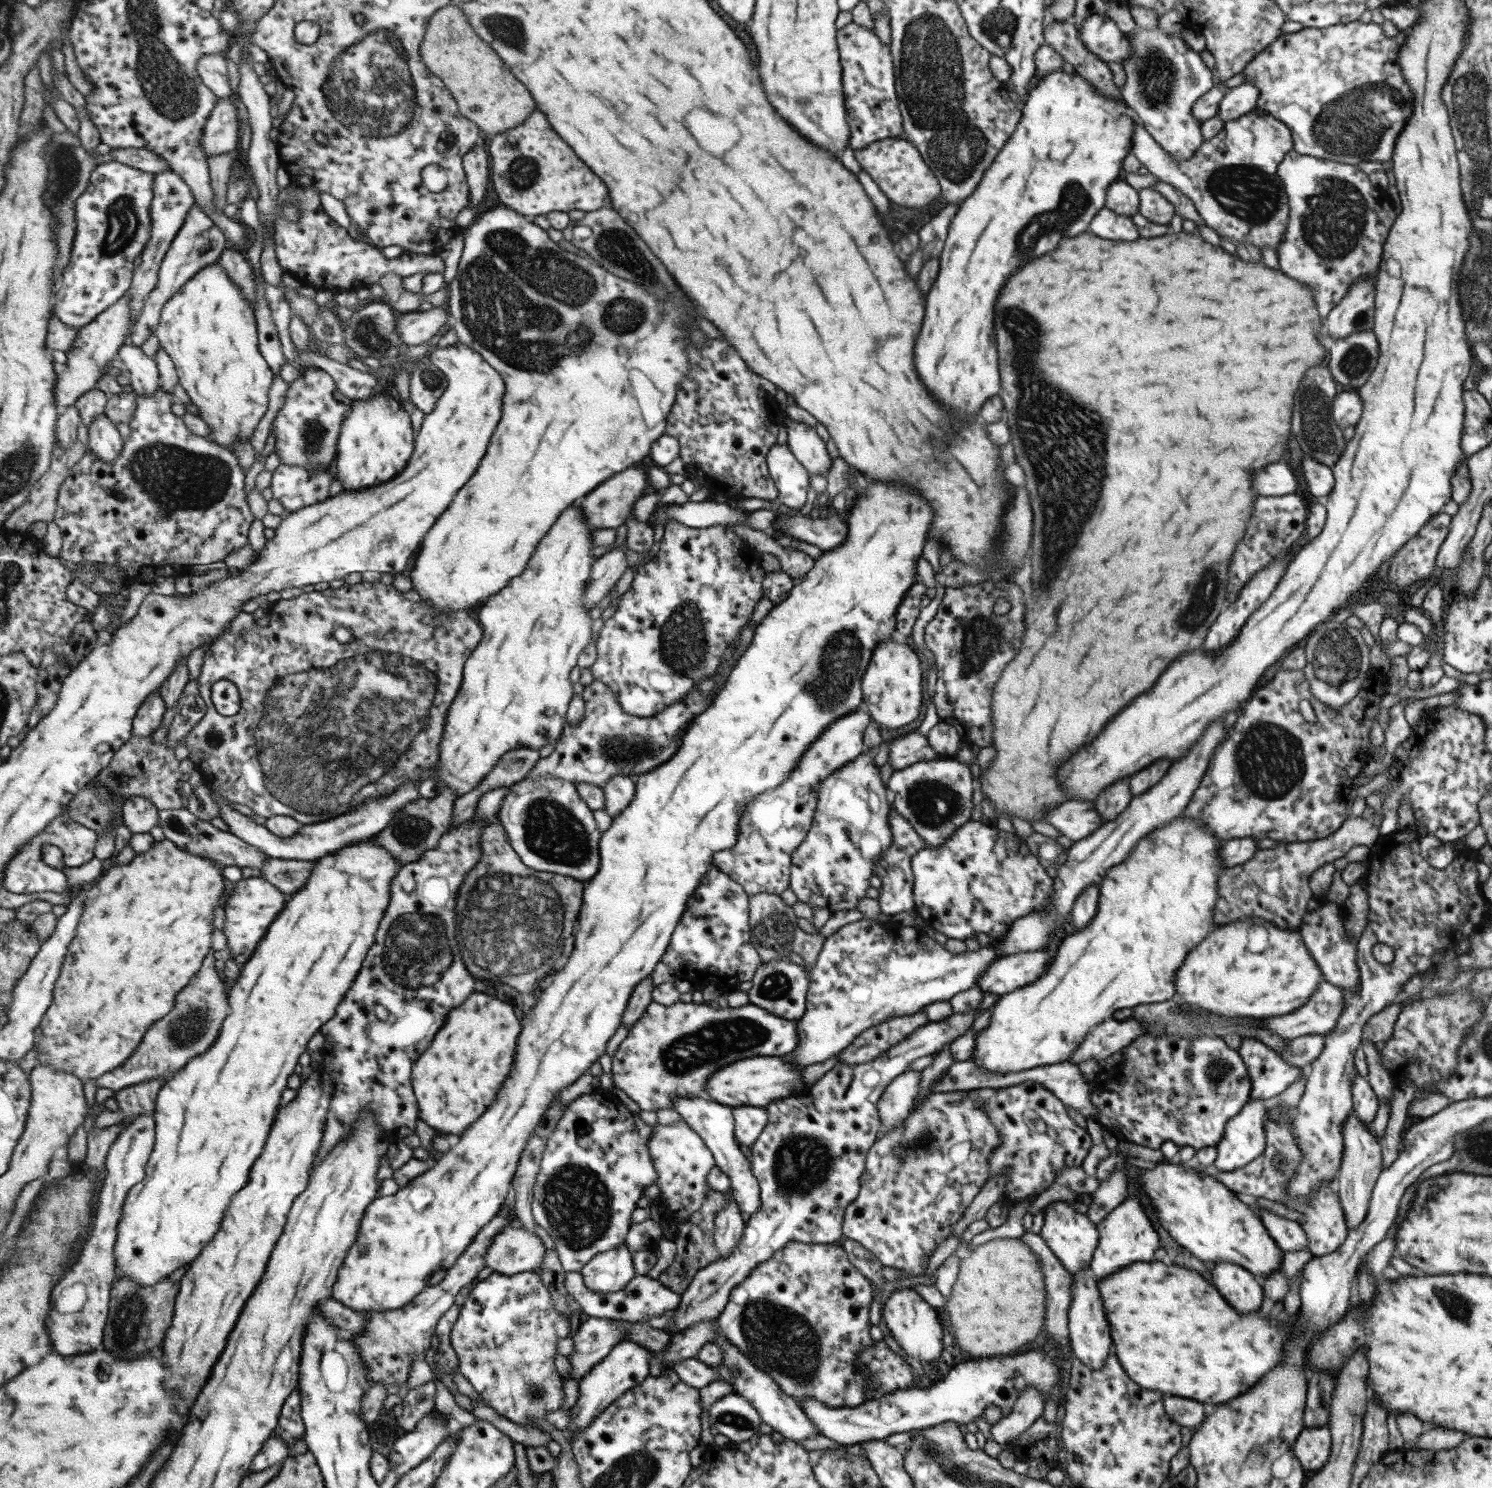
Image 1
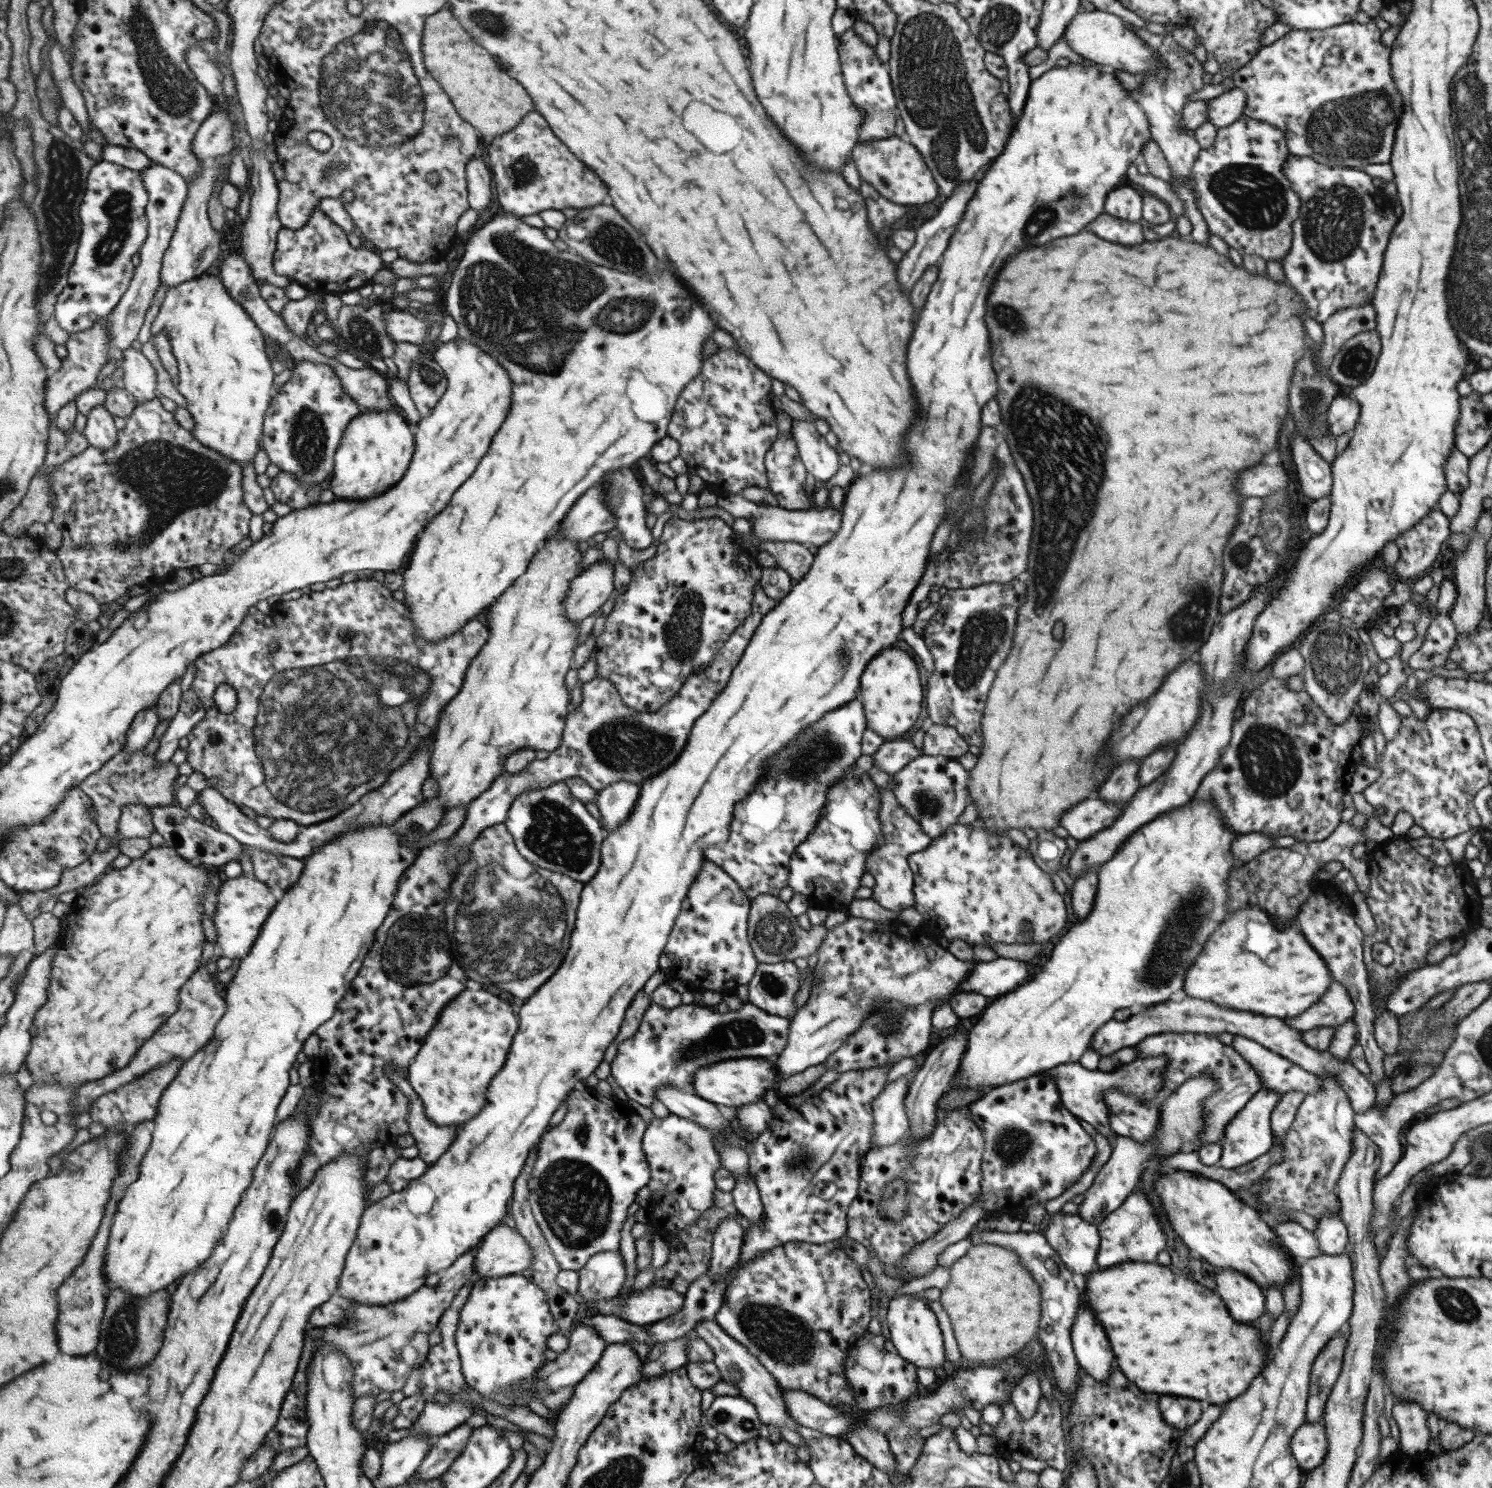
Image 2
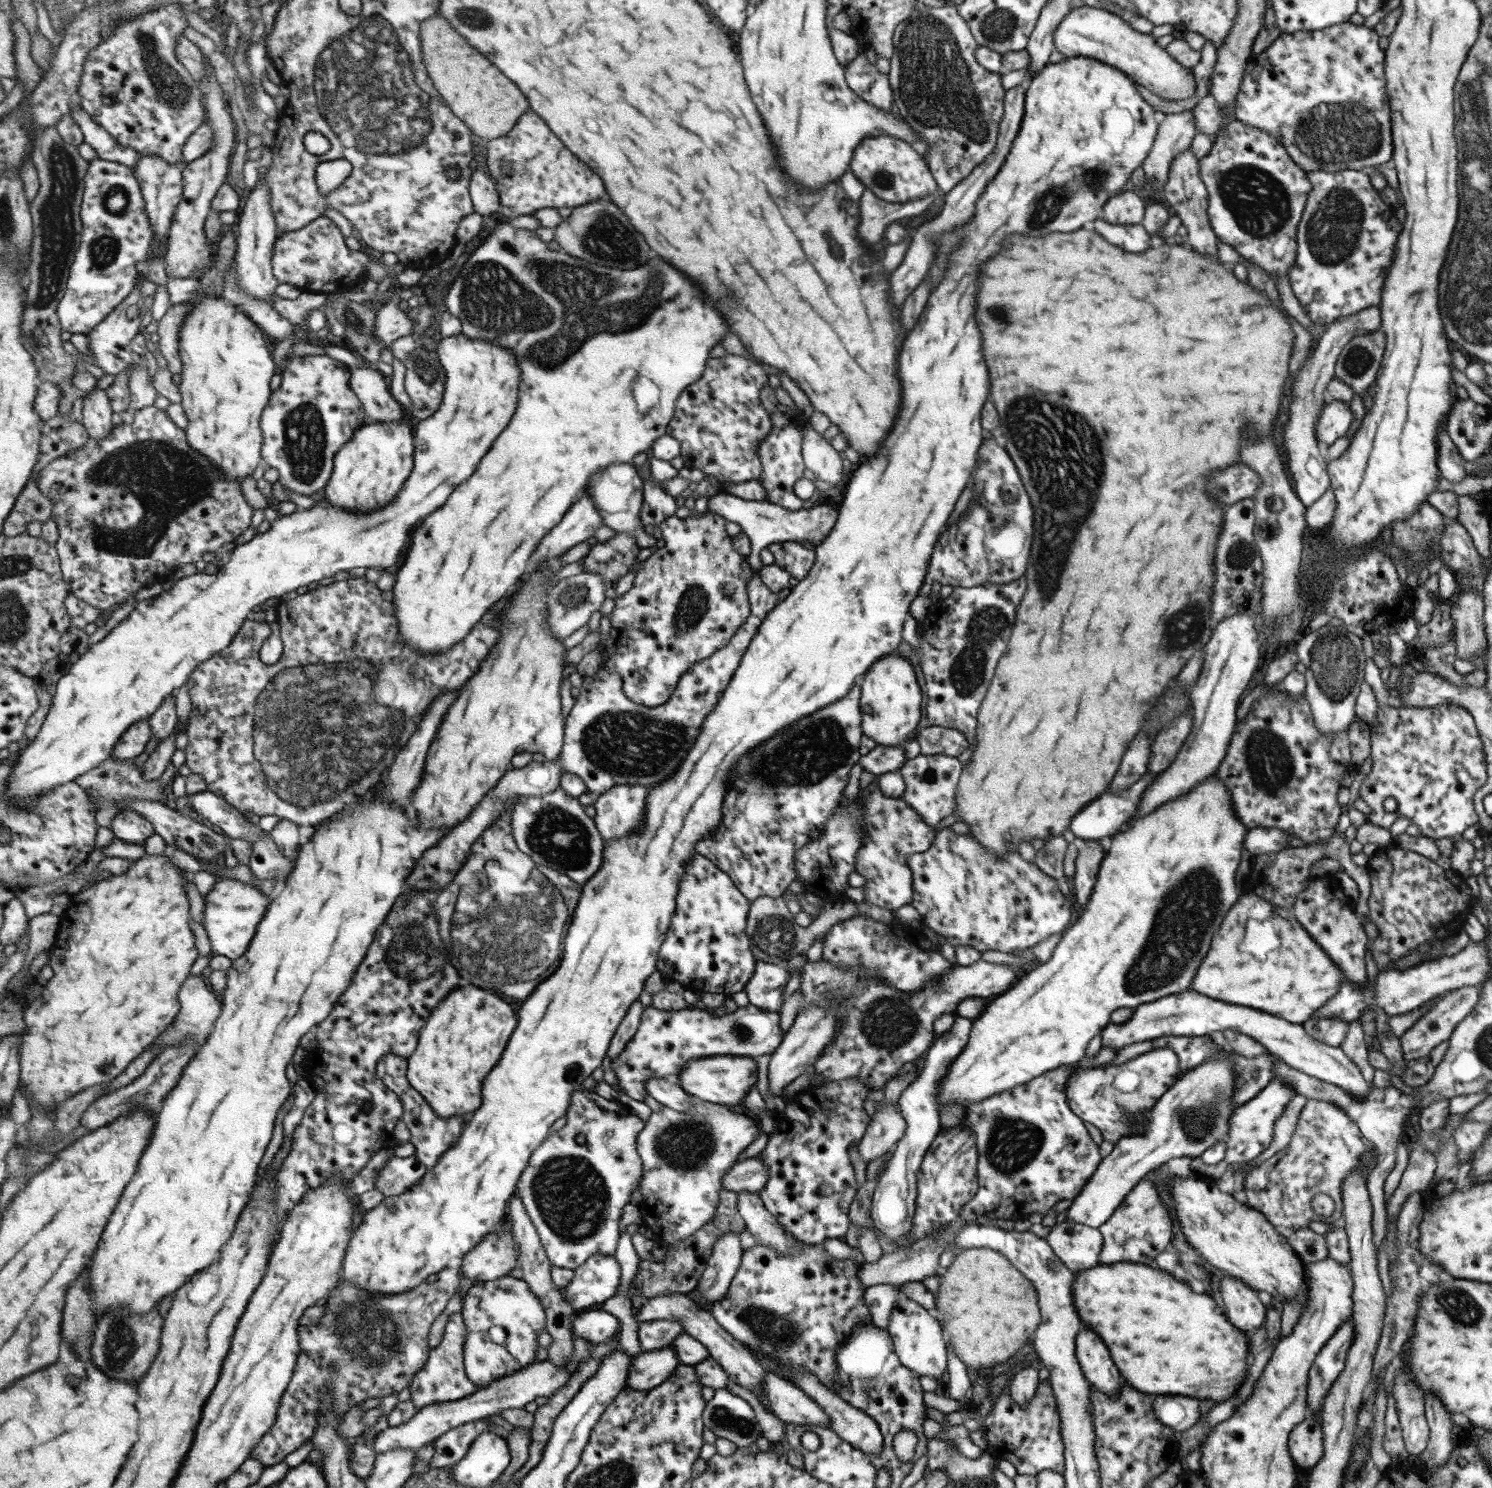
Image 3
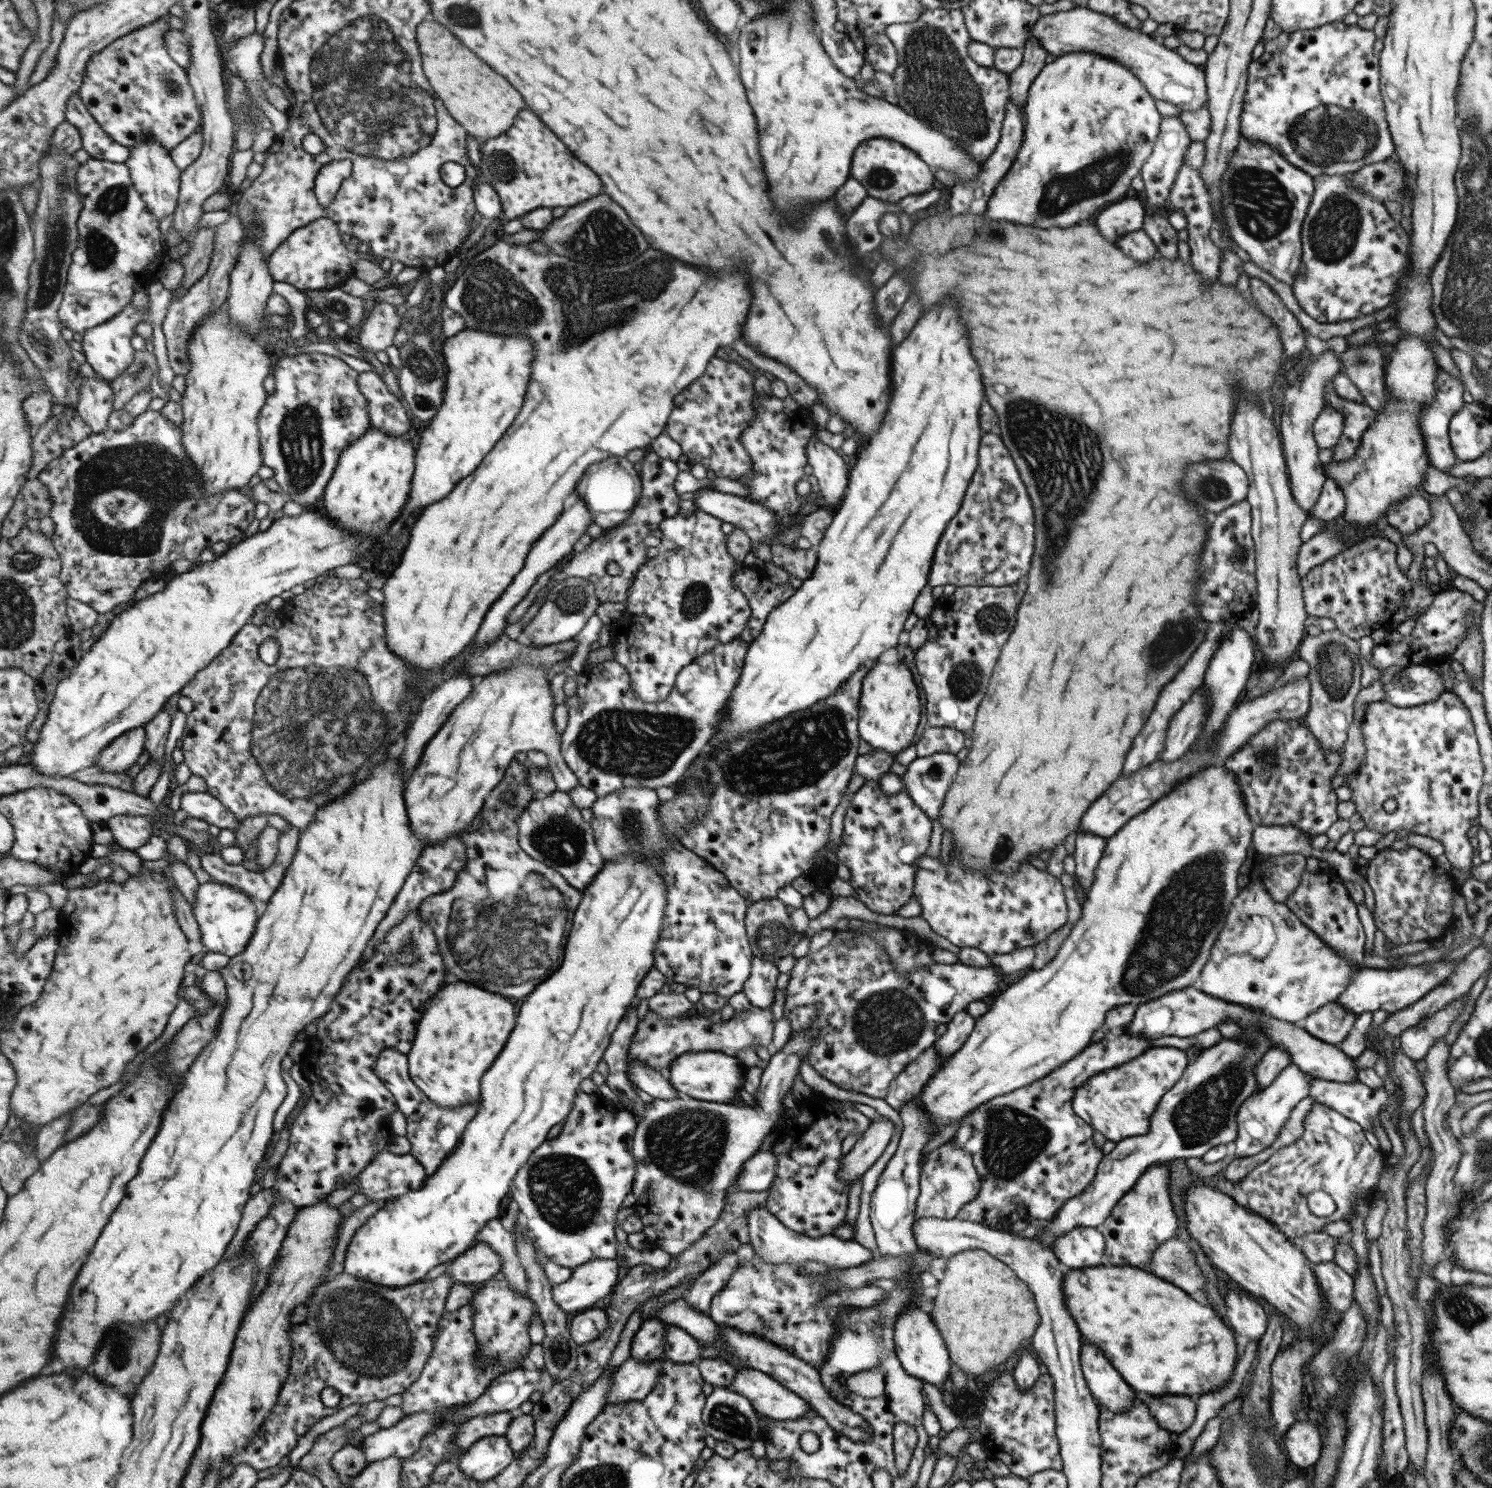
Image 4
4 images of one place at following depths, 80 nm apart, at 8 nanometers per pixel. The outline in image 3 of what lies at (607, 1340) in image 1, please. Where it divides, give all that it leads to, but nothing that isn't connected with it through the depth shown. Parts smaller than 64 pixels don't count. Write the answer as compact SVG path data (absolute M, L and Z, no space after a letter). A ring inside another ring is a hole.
M574 1336L573 1359L566 1366L555 1365L550 1361L538 1362L527 1369L520 1370L519 1373L513 1373L493 1381L491 1385L480 1388L471 1396L451 1402L439 1402L419 1409L411 1420L401 1423L399 1426L389 1426L376 1436L374 1442L376 1454L383 1454L398 1448L410 1448L418 1451L427 1443L435 1442L440 1436L458 1426L487 1419L487 1416L491 1416L491 1414L501 1415L504 1410L510 1408L523 1408L525 1404L533 1402L539 1396L549 1398L571 1378L571 1375L580 1367L580 1364L583 1364L583 1361L591 1358L591 1349L594 1344L595 1342Z

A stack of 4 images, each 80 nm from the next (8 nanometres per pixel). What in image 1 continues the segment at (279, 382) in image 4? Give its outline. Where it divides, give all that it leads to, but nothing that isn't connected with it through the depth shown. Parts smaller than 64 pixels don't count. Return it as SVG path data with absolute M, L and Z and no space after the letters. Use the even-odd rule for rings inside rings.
M302 367L300 377L289 384L285 396L271 427L275 450L281 462L304 466L307 470L332 464L337 457L340 434L352 409L353 400L339 390L331 374L319 367Z

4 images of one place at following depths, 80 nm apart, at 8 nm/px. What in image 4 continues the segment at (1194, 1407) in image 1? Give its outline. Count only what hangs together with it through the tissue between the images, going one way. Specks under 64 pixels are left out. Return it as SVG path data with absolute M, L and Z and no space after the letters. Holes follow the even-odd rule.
M1161 1395L1149 1399L1149 1414L1161 1428L1180 1433L1193 1422L1196 1403L1189 1396Z

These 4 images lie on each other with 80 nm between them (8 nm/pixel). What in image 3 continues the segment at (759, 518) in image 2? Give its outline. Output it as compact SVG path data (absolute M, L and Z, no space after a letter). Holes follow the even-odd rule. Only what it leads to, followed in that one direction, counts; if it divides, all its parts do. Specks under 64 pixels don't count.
M718 492L707 498L706 510L718 514L721 518L724 518L726 522L735 522L735 524L739 525L743 534L748 536L750 552L746 556L746 561L749 565L749 569L754 573L758 573L762 567L759 558L759 550L761 550L761 548L766 548L769 544L783 541L797 543L811 542L811 544L816 546L827 536L827 533L831 530L837 518L835 504L828 500L824 502L811 502L805 508L791 511L771 504L766 500L743 500L727 492L725 494Z

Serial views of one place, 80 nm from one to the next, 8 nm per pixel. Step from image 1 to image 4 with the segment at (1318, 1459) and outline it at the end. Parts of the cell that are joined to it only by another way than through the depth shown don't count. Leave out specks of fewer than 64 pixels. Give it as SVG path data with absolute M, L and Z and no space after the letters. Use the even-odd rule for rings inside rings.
M1309 1420L1293 1423L1281 1440L1282 1451L1299 1467L1311 1467L1315 1464L1322 1446L1317 1427Z

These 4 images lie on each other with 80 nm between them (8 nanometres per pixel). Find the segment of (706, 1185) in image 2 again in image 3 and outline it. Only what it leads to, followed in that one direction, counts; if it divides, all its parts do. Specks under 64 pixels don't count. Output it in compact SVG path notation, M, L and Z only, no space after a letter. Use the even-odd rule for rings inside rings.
M693 1100L693 1106L684 1113L662 1106L659 1112L645 1120L645 1126L638 1134L637 1146L643 1162L644 1174L638 1190L641 1201L638 1204L642 1217L641 1226L651 1234L652 1240L663 1247L691 1236L699 1227L713 1218L718 1203L718 1192L722 1189L722 1176L740 1160L741 1154L761 1133L760 1123L741 1114L741 1110L727 1110L725 1106L711 1106L709 1102Z

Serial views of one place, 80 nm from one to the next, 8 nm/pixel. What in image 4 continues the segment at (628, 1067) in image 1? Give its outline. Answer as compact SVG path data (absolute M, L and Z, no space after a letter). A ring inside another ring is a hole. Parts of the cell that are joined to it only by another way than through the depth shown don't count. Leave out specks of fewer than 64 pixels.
M750 1005L747 1010L734 1013L731 1019L722 1023L711 1023L707 1017L695 1014L681 1014L675 1018L663 1018L648 1010L643 1019L639 1020L632 1034L632 1040L628 1046L626 1056L626 1076L629 1086L633 1092L637 1092L635 1084L629 1081L628 1066L631 1061L637 1059L649 1065L652 1069L661 1066L668 1068L670 1062L684 1052L717 1051L733 1055L742 1048L754 1048L760 1044L771 1050L771 1033L773 1030L773 1019L770 1009L760 1009Z

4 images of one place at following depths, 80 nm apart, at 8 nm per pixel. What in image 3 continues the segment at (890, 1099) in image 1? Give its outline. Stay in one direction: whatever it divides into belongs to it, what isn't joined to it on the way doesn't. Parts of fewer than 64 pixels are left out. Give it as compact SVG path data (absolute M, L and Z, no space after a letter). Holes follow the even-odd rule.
M879 1102L875 1112L866 1126L861 1140L857 1144L857 1152L866 1163L892 1150L901 1139L905 1130L905 1121L897 1109L898 1102Z

